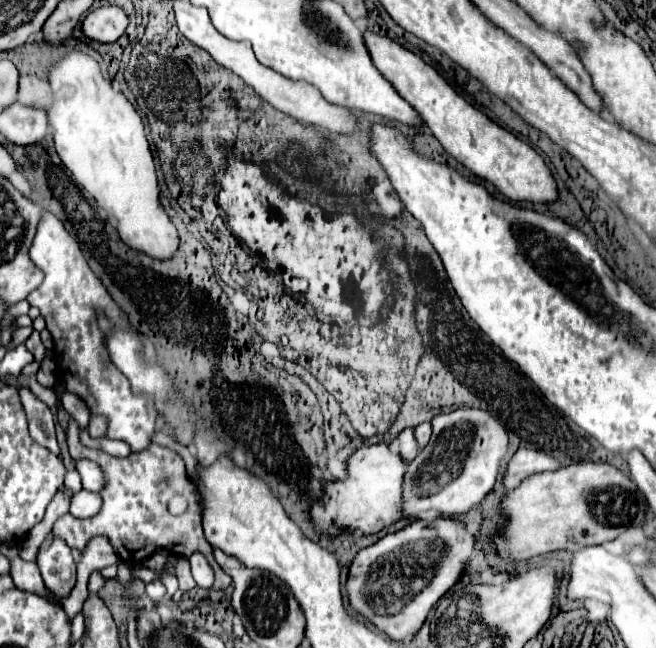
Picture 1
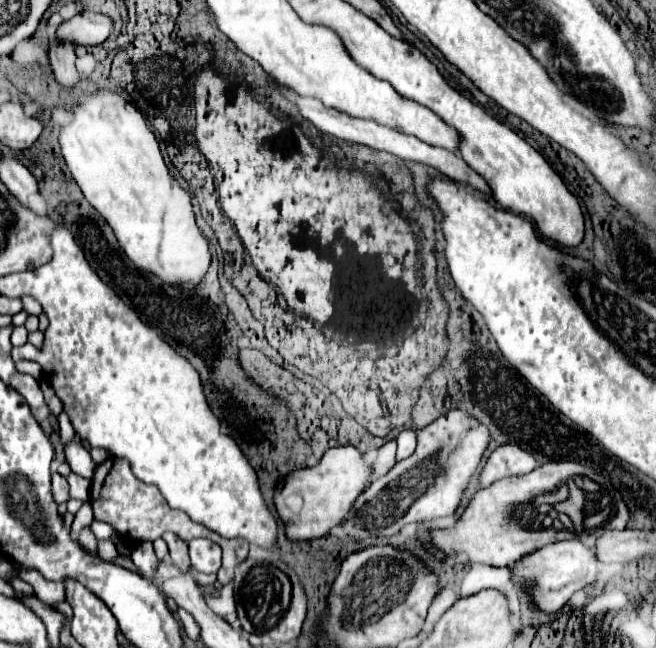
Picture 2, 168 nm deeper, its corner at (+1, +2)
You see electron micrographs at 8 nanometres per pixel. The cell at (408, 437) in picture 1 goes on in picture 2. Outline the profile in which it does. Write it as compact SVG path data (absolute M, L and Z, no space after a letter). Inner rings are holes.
M390 440L386 442L384 446L378 448L378 456L376 460L372 462L372 474L378 478L378 476L384 476L386 472L390 472L390 468L396 464L396 442Z

